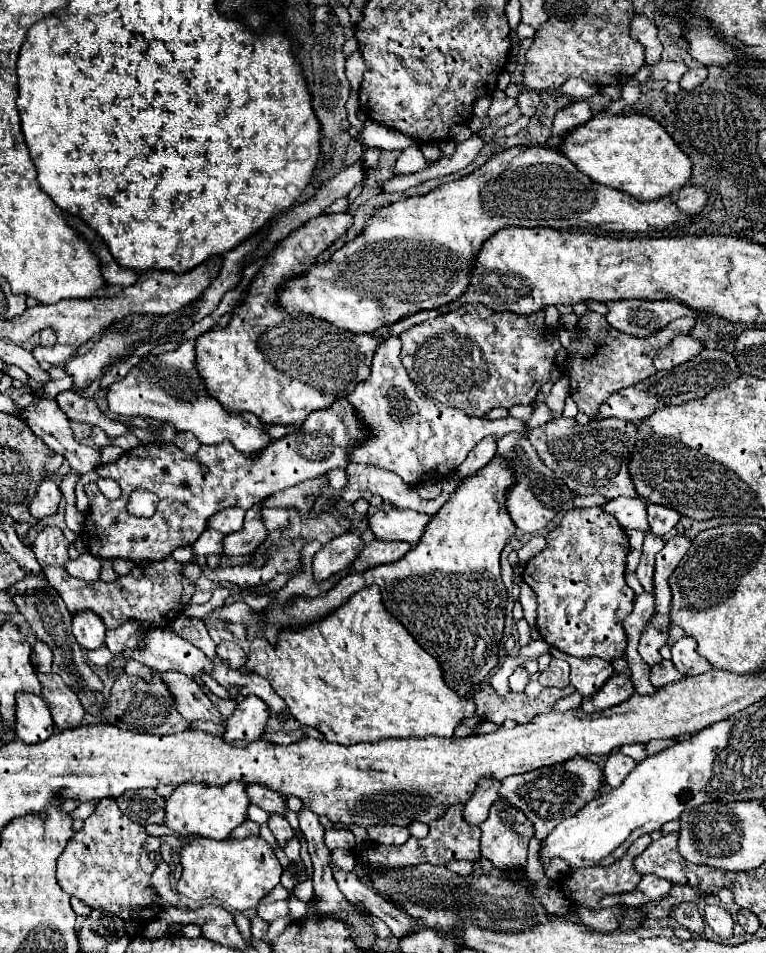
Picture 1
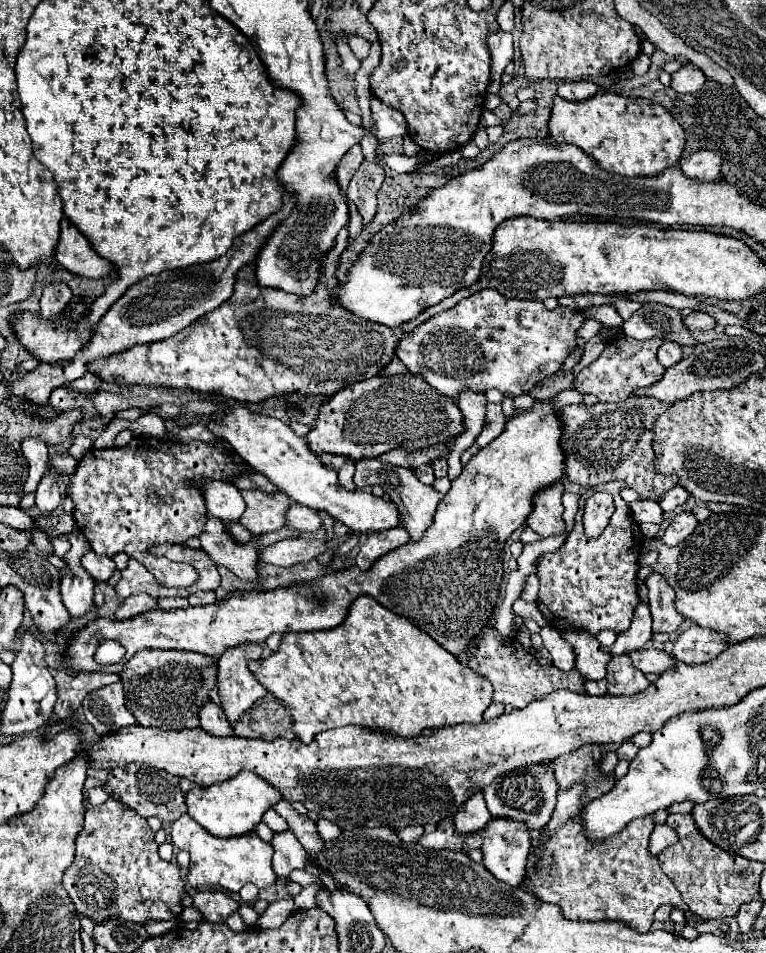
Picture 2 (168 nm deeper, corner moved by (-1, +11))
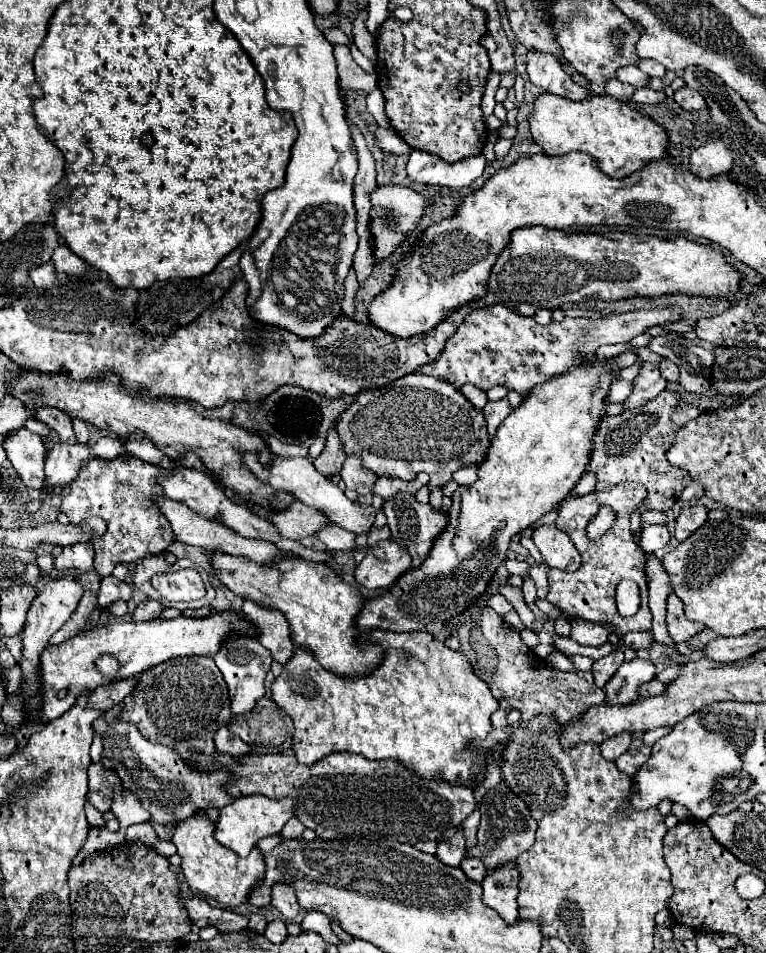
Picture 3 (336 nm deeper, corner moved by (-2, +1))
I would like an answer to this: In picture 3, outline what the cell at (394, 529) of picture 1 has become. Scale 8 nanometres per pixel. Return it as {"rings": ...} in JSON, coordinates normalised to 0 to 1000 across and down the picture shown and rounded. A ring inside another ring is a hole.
{"rings":[[[330,476],[320,478],[320,483],[322,483],[322,489],[328,491],[328,495],[333,495],[336,499],[343,499],[343,504],[349,504],[349,508],[354,508],[356,512],[369,512],[369,514],[385,518],[388,525],[398,527],[401,531],[427,537],[427,541],[432,541],[432,548],[437,548],[440,552],[453,554],[456,558],[463,558],[463,560],[484,556],[484,552],[490,548],[490,533],[477,531],[477,529],[461,529],[458,525],[453,525],[448,514],[443,514],[422,497],[416,497],[401,481],[359,481],[359,487],[354,487],[354,491],[338,491],[338,483]]]}

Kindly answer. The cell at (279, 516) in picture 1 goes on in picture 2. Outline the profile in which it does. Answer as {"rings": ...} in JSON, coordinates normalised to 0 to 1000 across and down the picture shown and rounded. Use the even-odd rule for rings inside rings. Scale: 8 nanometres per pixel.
{"rings":[[[381,527],[373,535],[373,554],[384,554],[392,558],[410,558],[420,552],[420,546],[415,544],[413,535],[399,533],[389,527]]]}

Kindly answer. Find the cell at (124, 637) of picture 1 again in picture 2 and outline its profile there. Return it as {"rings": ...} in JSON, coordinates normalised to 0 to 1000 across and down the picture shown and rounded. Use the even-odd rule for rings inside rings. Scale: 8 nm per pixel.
{"rings":[[[178,623],[178,625],[170,625],[164,627],[164,632],[157,634],[157,638],[151,640],[149,648],[151,651],[170,651],[180,644],[188,644],[188,642],[198,642],[206,638],[206,632],[201,627],[196,627],[193,623]]]}

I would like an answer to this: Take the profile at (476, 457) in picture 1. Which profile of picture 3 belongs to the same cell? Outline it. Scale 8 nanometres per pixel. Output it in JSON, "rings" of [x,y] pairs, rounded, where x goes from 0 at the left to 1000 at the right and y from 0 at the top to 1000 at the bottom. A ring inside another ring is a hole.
{"rings":[[[654,418],[649,422],[636,422],[633,428],[631,428],[631,434],[633,434],[633,441],[636,441],[636,449],[638,449],[638,458],[646,460],[646,453],[651,449],[651,445],[657,443],[657,439],[664,437],[667,432],[667,424],[662,418]]]}

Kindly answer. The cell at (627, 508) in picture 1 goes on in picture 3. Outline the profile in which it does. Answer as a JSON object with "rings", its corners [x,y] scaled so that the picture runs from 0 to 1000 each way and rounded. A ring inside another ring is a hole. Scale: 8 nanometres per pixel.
{"rings":[[[842,552],[837,557],[834,573],[842,579],[858,579],[868,575],[876,567],[876,560],[868,552]]]}

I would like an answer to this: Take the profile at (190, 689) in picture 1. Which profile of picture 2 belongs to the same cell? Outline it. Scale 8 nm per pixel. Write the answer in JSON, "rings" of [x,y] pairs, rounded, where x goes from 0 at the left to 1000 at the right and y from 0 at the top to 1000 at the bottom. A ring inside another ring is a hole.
{"rings":[[[269,737],[261,747],[258,747],[258,756],[261,756],[261,762],[272,768],[272,770],[279,770],[279,772],[303,772],[305,766],[300,764],[300,760],[295,758],[295,751],[290,747],[290,743],[279,737]]]}

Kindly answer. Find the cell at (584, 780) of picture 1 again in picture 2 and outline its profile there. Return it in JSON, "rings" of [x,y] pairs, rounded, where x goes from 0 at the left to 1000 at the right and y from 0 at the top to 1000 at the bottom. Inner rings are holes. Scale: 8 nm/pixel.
{"rings":[[[692,802],[676,808],[666,808],[632,827],[632,839],[642,858],[661,856],[681,860],[692,869],[713,867],[726,846],[726,833],[728,833],[728,818],[723,816],[723,808],[715,802]]]}

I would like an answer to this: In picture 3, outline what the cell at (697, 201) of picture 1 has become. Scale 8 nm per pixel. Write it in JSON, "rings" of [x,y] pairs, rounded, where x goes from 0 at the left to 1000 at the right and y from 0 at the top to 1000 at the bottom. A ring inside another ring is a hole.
{"rings":[[[926,147],[918,153],[907,155],[902,162],[902,180],[913,187],[928,187],[954,178],[957,162],[941,147]]]}

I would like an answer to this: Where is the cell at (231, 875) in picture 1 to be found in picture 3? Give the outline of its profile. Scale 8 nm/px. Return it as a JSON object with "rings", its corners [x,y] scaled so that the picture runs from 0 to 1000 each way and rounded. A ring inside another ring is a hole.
{"rings":[[[260,852],[257,856],[249,856],[244,860],[236,860],[228,867],[223,881],[231,888],[231,896],[236,898],[236,913],[242,917],[247,932],[255,938],[281,942],[294,951],[312,951],[322,946],[322,932],[328,932],[328,928],[333,928],[333,923],[343,919],[346,902],[338,890],[330,890],[322,900],[307,898],[307,894],[302,894],[299,890],[283,884],[281,865],[268,856],[268,852]]]}

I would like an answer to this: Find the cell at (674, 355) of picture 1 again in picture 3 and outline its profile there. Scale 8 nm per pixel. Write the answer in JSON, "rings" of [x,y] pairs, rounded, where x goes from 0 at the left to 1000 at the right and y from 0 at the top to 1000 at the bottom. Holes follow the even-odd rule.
{"rings":[[[866,378],[866,380],[860,382],[860,388],[863,388],[863,395],[866,395],[871,401],[884,401],[884,399],[886,399],[886,386],[884,386],[879,380]]]}

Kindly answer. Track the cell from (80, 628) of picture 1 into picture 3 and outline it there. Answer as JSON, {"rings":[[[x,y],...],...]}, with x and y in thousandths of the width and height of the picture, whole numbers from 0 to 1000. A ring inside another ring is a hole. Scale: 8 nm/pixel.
{"rings":[[[103,569],[85,573],[82,579],[72,586],[72,596],[85,600],[85,598],[98,598],[98,600],[116,600],[121,598],[121,571],[119,569]]]}

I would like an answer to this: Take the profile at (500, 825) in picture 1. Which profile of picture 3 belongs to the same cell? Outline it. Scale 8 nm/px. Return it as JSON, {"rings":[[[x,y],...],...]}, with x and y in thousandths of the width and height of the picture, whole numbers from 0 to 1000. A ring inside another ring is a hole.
{"rings":[[[672,905],[662,907],[662,911],[651,911],[651,915],[638,915],[631,925],[631,946],[662,970],[672,970],[675,965],[675,925]]]}

